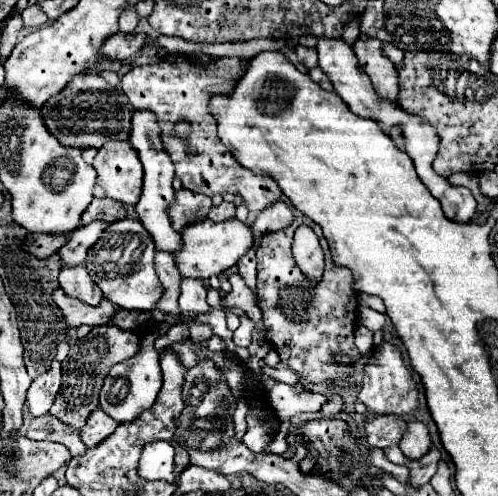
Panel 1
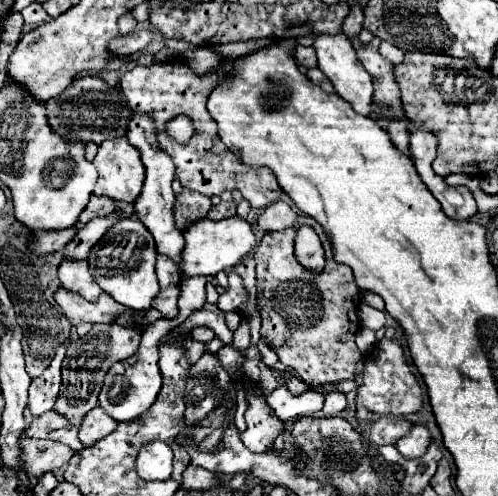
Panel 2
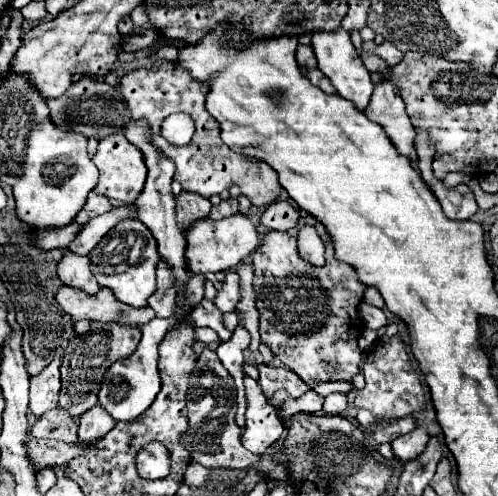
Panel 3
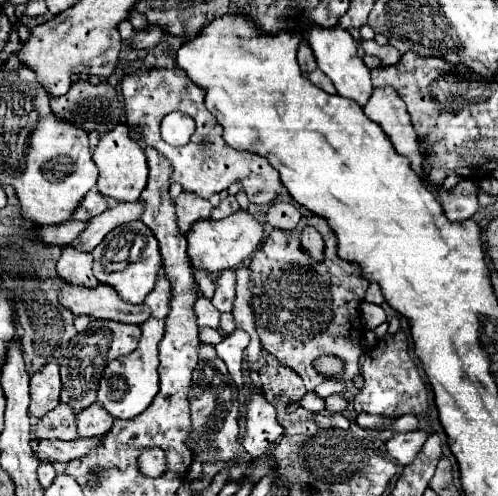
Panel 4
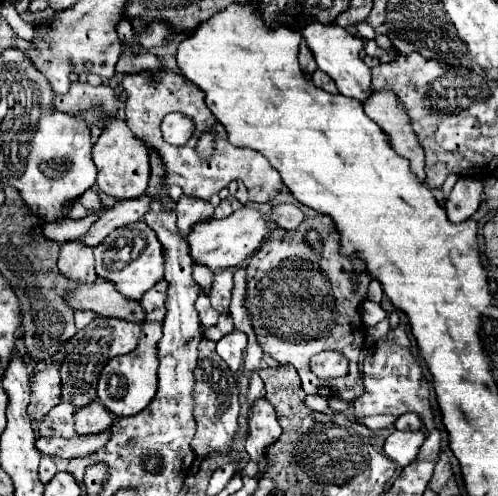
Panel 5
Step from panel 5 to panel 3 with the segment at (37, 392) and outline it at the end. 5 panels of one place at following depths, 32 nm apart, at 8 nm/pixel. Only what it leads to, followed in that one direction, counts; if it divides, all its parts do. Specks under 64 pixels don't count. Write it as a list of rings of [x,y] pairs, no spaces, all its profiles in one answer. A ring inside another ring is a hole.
[[[58,348],[44,372],[30,378],[30,412],[36,418],[58,406],[58,392],[61,389],[61,374],[58,368],[61,366],[63,352],[62,348]]]

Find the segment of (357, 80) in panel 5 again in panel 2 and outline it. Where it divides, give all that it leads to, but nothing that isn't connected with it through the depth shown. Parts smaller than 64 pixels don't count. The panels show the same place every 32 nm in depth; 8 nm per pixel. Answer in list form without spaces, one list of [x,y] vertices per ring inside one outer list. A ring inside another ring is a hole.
[[[340,32],[336,36],[320,34],[314,38],[314,50],[318,54],[318,68],[330,78],[330,82],[336,88],[336,94],[342,96],[346,102],[350,102],[358,114],[368,116],[370,102],[372,102],[372,76],[360,64],[356,50],[354,50],[352,42],[348,40],[348,36],[344,32]]]

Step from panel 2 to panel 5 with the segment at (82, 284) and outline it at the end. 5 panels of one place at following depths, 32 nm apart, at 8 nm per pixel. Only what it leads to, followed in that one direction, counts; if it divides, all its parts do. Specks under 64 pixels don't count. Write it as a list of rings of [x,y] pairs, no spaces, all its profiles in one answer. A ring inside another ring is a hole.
[[[70,240],[60,246],[58,268],[64,276],[92,284],[96,280],[94,270],[94,248],[82,244],[80,240]]]

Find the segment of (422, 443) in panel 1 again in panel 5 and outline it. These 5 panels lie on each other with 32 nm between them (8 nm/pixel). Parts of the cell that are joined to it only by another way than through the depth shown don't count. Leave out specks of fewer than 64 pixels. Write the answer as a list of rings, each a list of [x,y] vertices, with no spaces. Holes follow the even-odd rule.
[[[394,430],[384,442],[384,454],[390,460],[394,460],[400,468],[404,468],[410,462],[414,462],[424,438],[426,436],[422,432],[400,432],[400,430]]]

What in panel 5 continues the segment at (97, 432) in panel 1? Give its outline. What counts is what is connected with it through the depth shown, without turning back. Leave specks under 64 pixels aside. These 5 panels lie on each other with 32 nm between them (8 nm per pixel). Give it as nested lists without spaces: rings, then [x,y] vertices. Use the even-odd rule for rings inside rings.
[[[90,402],[88,406],[82,406],[74,412],[74,422],[76,422],[76,432],[78,434],[96,434],[112,426],[114,418],[104,408],[100,402]]]

